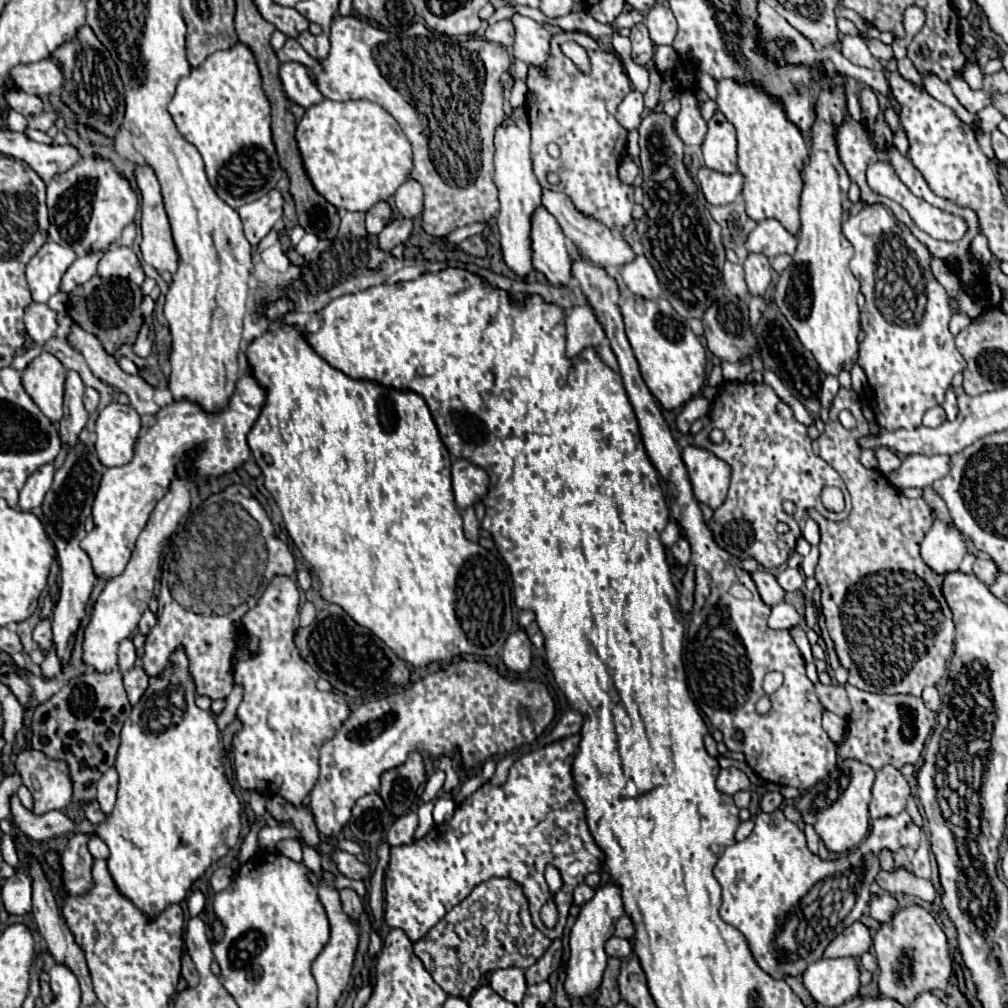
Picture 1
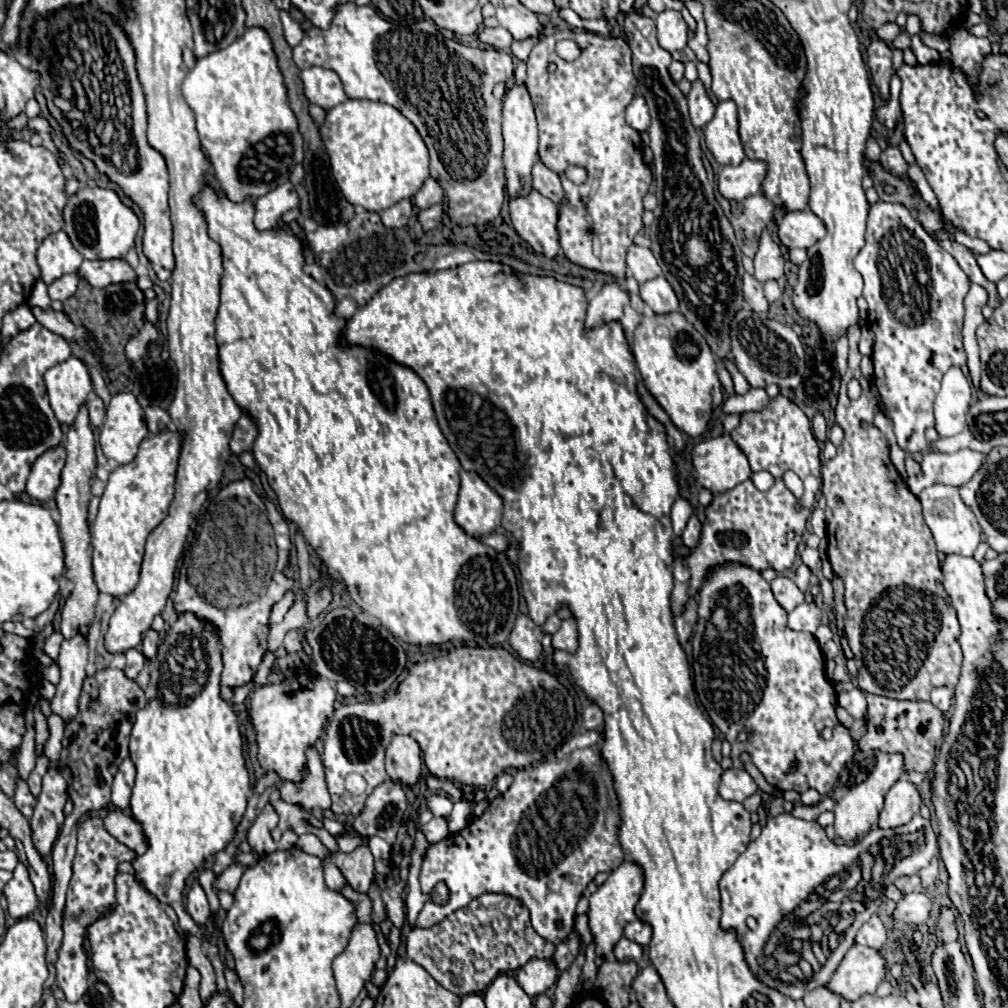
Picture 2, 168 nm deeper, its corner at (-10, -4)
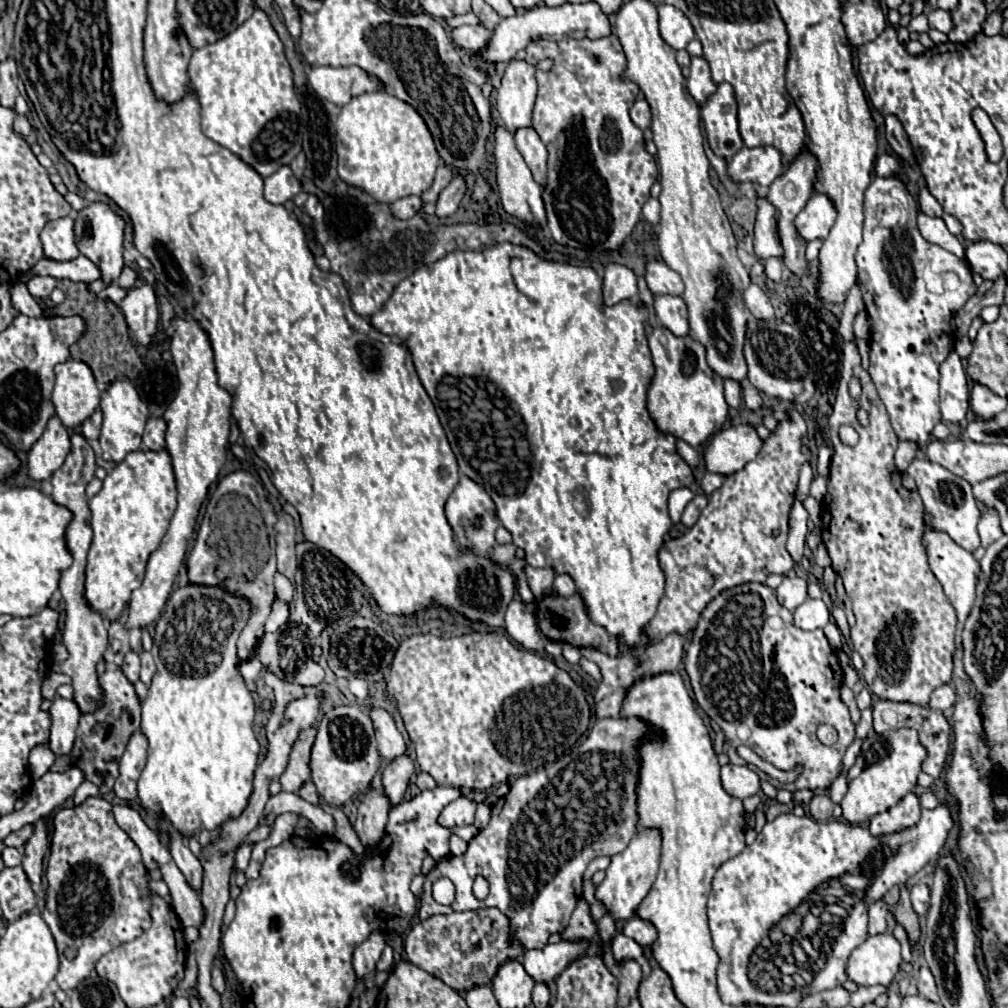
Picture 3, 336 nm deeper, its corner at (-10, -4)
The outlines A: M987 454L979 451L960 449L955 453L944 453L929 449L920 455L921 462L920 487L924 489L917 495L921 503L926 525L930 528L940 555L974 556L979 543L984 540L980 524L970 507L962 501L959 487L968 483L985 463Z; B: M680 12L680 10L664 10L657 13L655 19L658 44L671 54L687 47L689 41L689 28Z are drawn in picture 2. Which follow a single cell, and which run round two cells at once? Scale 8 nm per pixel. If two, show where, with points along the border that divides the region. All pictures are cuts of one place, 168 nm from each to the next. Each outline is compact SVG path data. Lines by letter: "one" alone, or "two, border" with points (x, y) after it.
A: two, border (923, 488), (936, 482), (952, 484), (958, 488)
B: one

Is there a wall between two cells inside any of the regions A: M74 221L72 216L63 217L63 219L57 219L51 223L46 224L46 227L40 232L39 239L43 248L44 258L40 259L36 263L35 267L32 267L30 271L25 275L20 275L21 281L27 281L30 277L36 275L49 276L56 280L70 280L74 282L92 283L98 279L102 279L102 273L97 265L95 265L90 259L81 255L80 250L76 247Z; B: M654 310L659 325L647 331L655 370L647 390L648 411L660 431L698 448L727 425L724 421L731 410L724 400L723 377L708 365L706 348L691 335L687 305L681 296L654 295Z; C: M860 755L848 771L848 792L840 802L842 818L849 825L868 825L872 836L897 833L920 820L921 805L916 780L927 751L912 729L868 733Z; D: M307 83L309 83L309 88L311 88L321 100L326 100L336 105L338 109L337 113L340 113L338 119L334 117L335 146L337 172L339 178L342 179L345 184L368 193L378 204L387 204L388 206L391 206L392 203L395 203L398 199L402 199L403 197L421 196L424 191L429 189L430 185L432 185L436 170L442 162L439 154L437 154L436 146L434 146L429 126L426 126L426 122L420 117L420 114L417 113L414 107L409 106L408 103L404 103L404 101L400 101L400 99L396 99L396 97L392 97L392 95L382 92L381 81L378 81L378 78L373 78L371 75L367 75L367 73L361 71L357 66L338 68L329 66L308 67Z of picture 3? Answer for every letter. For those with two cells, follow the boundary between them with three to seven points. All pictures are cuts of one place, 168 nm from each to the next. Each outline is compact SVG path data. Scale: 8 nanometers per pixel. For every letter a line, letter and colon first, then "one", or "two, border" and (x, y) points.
A: two, border (80, 253), (78, 256), (66, 261), (44, 258)
B: two, border (659, 325), (665, 326), (676, 335), (689, 334)
C: two, border (915, 791), (906, 792), (892, 806), (876, 814), (868, 824)
D: two, border (380, 90), (363, 92), (353, 96), (338, 109)

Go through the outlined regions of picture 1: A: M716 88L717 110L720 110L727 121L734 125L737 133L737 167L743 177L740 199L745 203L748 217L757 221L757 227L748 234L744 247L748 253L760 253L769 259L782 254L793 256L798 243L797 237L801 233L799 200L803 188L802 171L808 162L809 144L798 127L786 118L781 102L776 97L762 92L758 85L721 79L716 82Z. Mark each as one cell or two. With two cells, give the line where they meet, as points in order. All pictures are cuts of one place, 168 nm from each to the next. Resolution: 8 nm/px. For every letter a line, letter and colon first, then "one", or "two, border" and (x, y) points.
A: two, border (757, 222), (763, 218), (775, 218), (796, 238)

